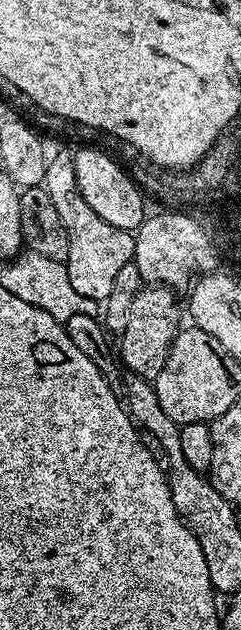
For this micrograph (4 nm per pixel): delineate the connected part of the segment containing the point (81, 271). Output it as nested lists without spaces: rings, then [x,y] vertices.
[[[62,150],[59,154],[49,155],[41,185],[46,187],[48,196],[52,196],[52,205],[56,207],[60,221],[68,232],[68,256],[65,264],[68,280],[72,280],[72,288],[76,288],[76,292],[80,292],[80,296],[88,300],[105,303],[120,268],[134,260],[133,233],[124,228],[115,228],[113,224],[108,224],[108,220],[96,216],[94,209],[88,205],[88,200],[80,196],[80,188],[76,184],[74,154],[71,151]]]

